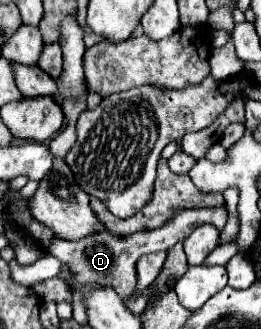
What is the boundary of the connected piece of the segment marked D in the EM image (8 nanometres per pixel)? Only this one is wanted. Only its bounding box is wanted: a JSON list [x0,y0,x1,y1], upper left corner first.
[50,206,228,300]

